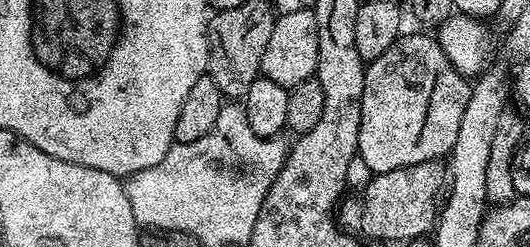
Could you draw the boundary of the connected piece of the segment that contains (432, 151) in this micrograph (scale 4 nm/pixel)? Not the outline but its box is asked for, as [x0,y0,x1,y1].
[358,32,472,174]

